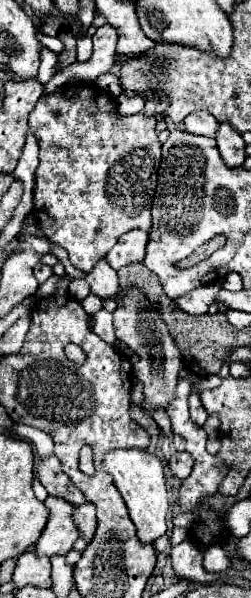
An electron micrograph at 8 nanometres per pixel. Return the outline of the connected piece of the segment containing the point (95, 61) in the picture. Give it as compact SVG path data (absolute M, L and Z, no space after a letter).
M110 24L97 28L96 33L91 37L93 43L93 55L83 65L73 65L73 69L65 69L65 75L69 79L79 81L93 81L99 75L107 73L113 65L113 55L118 40L117 30Z

